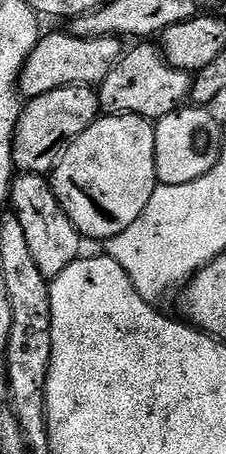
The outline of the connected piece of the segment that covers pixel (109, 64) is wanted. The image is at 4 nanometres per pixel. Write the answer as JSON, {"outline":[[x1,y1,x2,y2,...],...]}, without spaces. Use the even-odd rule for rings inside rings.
{"outline":[[69,31,51,33,40,36,35,50,29,55,25,67,19,76,19,91,24,98,37,95,49,95,49,91,57,91,70,85,90,85,98,87,113,71,115,64,121,60,125,45,117,37,98,37,97,39,81,39]]}

